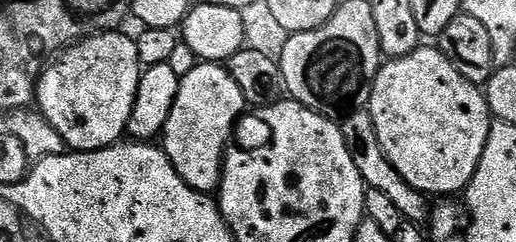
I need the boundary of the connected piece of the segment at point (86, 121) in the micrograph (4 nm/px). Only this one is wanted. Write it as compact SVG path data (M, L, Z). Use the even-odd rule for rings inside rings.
M122 31L96 33L85 37L77 45L69 46L55 65L47 64L38 79L36 109L59 132L66 147L80 153L91 153L117 145L127 136L126 128L136 103L136 91L140 87L142 70L138 43L133 36L125 37Z

